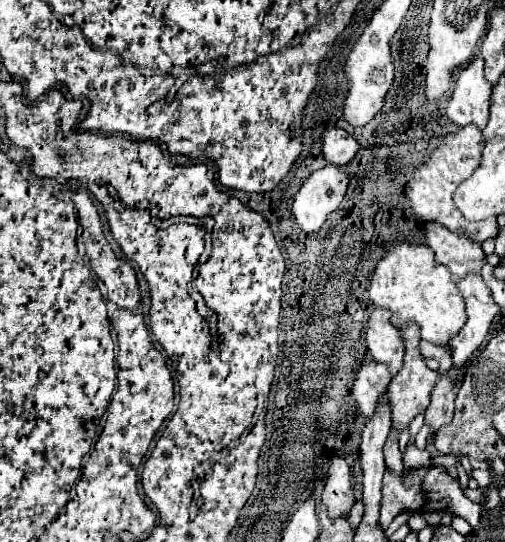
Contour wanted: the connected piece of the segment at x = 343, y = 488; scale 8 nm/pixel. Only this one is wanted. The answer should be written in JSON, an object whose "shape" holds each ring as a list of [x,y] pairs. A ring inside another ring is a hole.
{"shape":[[[332,457],[330,461],[330,469],[322,491],[322,503],[330,517],[344,515],[354,505],[350,467],[344,461],[344,457]]]}

